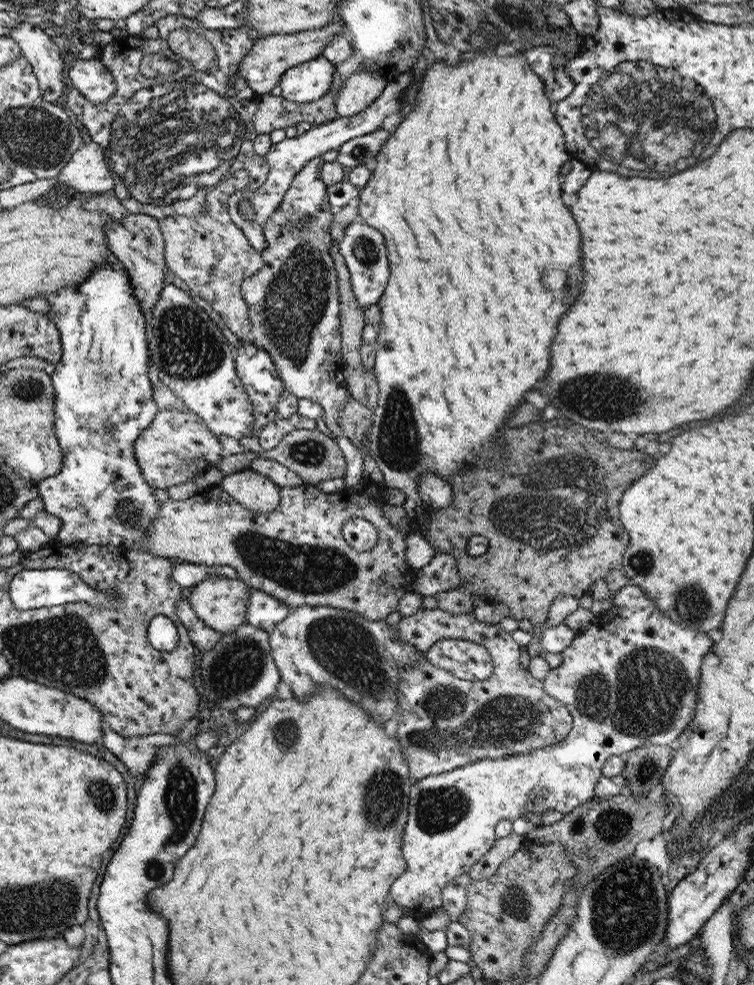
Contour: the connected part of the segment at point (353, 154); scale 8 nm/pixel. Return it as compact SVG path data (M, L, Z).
M378 129L370 134L346 141L338 149L337 162L347 169L362 165L370 171L375 170L376 155L389 136L390 132L387 130Z

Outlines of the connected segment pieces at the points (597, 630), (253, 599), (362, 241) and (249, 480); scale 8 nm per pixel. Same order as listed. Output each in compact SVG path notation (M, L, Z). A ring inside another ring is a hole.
M626 585L622 590L616 592L613 598L612 608L605 614L600 615L594 620L584 632L577 634L574 641L564 650L562 654L562 664L556 669L551 669L550 674L542 681L543 689L548 696L559 700L561 704L572 714L573 726L569 735L558 744L550 744L544 747L536 748L528 753L514 753L514 755L506 755L496 759L486 759L474 761L451 769L448 772L437 776L428 776L424 779L418 779L412 786L408 804L408 820L404 827L404 836L402 837L402 852L407 862L407 869L399 876L390 887L388 902L393 901L400 908L404 908L405 914L428 914L430 910L442 907L442 889L455 876L462 873L470 872L474 863L480 860L490 848L493 846L494 830L498 821L508 819L516 820L519 816L525 816L526 812L533 812L538 815L546 812L546 809L554 809L562 814L566 814L584 804L584 802L592 799L596 794L596 788L600 778L603 776L602 768L604 763L610 756L626 756L627 753L644 745L676 745L678 736L682 734L682 730L690 724L694 713L696 713L696 700L698 700L698 681L701 676L701 664L705 657L710 653L711 646L714 644L712 638L707 633L695 631L685 626L676 624L672 619L668 618L652 599L648 599L648 595L637 586Z
M251 588L246 621L251 625L270 630L282 622L292 608L286 606L278 598L274 598L261 590Z
M363 222L352 223L345 232L346 234L339 243L339 252L344 257L350 272L350 282L352 283L355 302L358 309L364 311L364 309L368 309L380 301L386 288L386 282L390 278L388 254L384 252L386 250L385 241L378 230L367 226Z
M261 473L226 476L220 487L238 504L258 514L268 514L280 504L280 487Z

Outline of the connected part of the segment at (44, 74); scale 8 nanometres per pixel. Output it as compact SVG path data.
M20 20L9 35L32 65L42 98L56 103L63 91L62 74L66 72L63 71L64 61L56 43L44 33L43 26L28 23L28 20Z

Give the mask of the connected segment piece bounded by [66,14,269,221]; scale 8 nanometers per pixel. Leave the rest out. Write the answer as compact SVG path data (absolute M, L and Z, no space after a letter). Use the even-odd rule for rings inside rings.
M182 14L159 18L156 22L160 37L166 38L172 30L190 28L204 34L204 38L216 50L216 61L206 71L202 71L202 82L190 80L182 82L173 79L155 80L142 75L140 64L142 56L160 48L159 39L146 39L141 35L116 35L110 42L101 46L100 61L111 72L116 82L116 92L108 101L93 104L84 95L73 88L66 96L66 108L76 114L92 142L99 144L106 156L106 164L114 180L115 195L128 213L142 213L154 216L158 221L163 217L191 215L203 208L202 202L217 184L229 180L238 170L249 173L250 192L261 188L267 180L269 166L263 155L256 154L253 142L256 139L252 117L256 112L261 95L254 92L244 78L240 78L238 69L244 55L260 39L258 32L242 26L235 29L201 29L198 20L184 17Z

